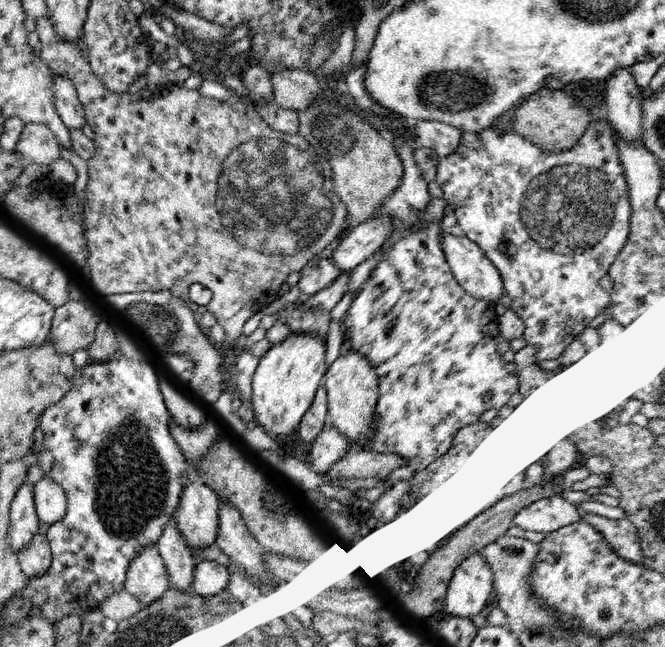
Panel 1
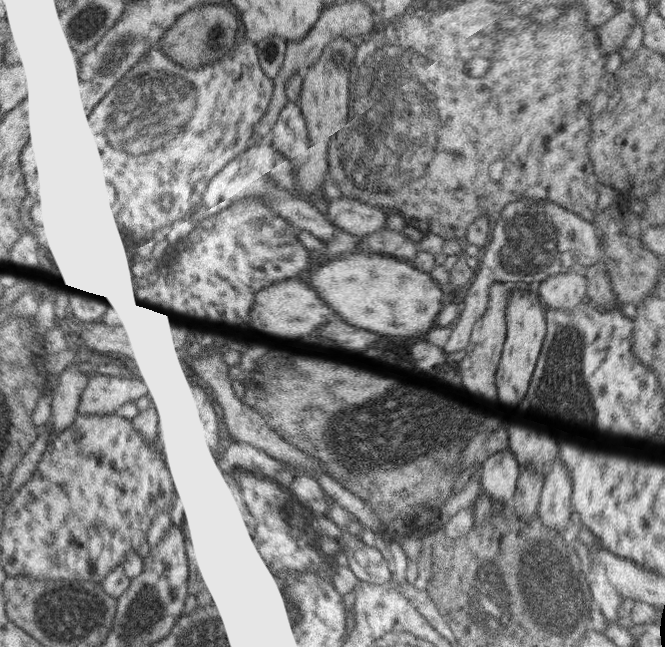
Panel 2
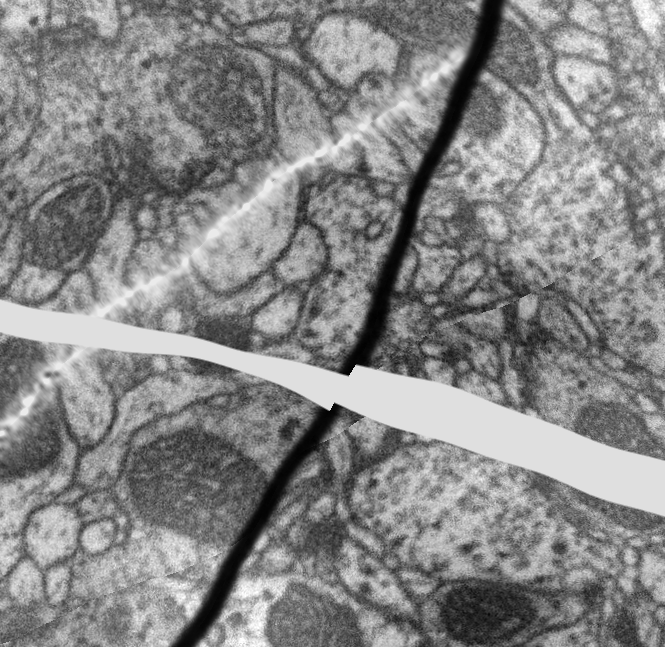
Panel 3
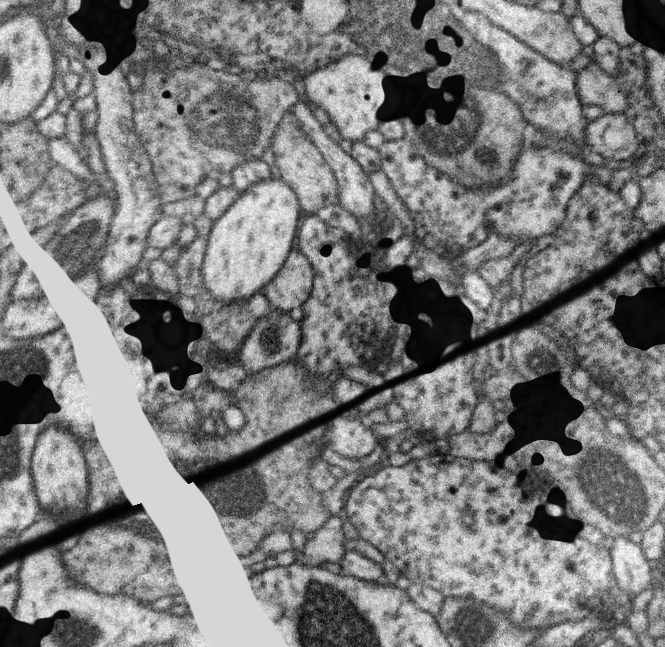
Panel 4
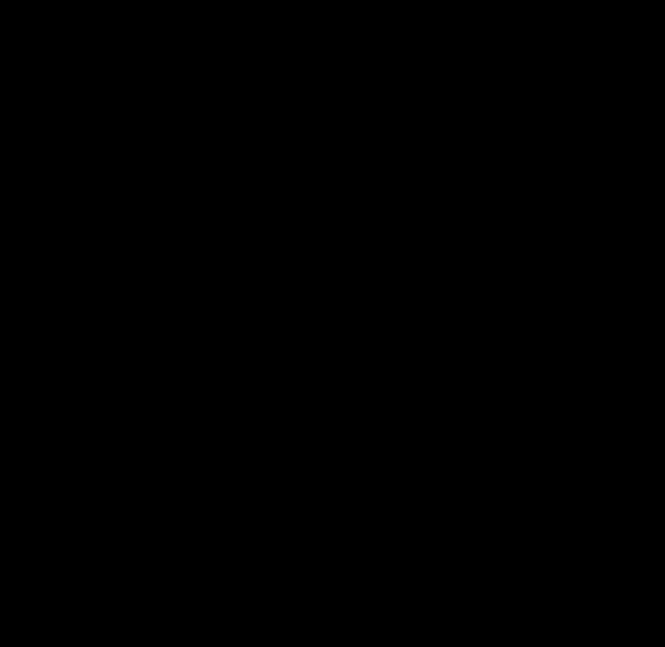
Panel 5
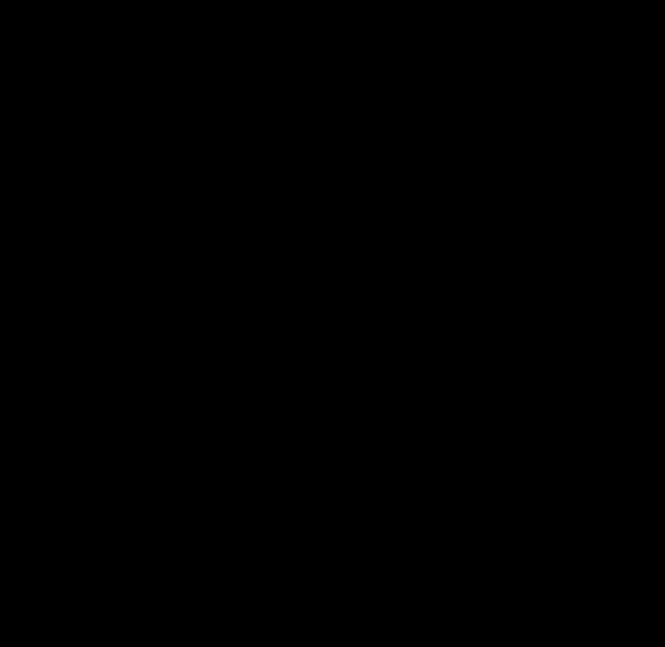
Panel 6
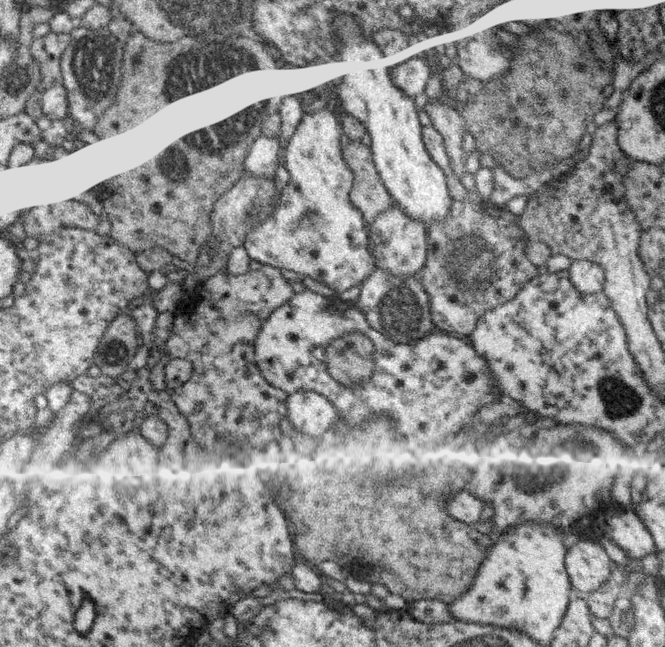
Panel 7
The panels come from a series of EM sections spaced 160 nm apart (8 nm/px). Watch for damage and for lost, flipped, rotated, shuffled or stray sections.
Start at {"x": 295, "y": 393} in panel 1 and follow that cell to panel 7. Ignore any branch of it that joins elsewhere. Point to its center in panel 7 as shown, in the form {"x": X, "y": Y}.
{"x": 414, "y": 183}

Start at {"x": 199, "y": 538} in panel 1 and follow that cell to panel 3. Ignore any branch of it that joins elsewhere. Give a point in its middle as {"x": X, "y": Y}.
{"x": 53, "y": 532}

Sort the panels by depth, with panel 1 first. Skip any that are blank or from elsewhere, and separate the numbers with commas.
1, 2, 3, 4, 7

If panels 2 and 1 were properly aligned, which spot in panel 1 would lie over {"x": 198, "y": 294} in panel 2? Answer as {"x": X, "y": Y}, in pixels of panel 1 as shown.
{"x": 443, "y": 354}

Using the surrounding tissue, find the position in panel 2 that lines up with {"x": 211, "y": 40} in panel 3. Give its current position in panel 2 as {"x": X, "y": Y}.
{"x": 395, "y": 45}

